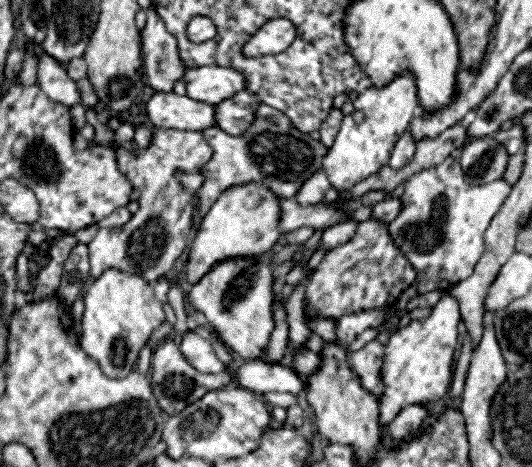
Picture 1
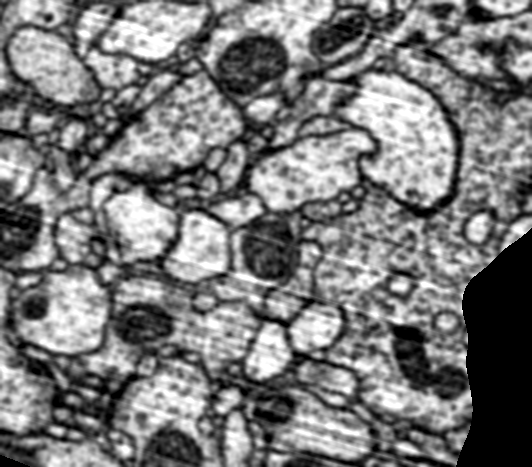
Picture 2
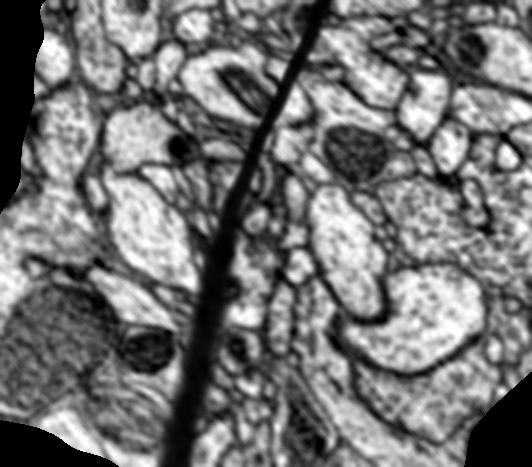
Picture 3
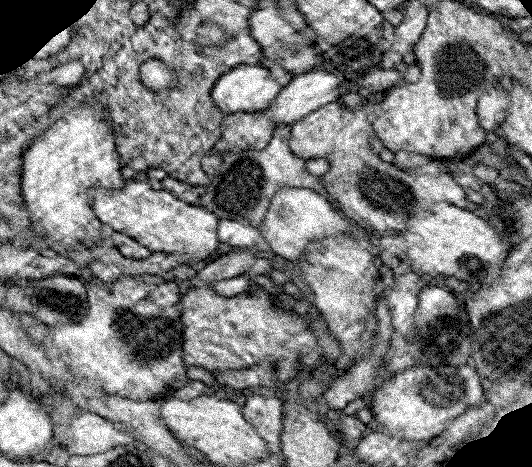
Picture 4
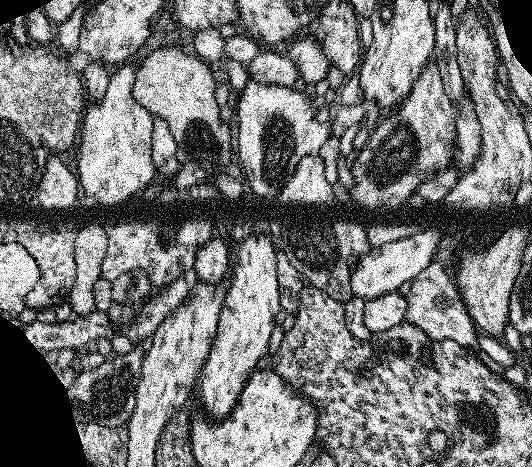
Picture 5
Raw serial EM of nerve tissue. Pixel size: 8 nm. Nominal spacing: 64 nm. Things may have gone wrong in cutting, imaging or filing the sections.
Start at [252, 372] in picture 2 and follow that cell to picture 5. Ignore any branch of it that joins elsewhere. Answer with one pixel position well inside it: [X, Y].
[377, 272]

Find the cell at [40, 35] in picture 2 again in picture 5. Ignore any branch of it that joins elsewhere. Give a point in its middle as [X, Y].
[166, 81]

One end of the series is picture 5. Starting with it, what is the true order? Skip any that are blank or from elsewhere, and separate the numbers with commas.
5, 3, 1, 4, 2

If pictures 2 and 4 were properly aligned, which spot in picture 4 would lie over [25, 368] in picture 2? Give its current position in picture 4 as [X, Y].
[514, 225]

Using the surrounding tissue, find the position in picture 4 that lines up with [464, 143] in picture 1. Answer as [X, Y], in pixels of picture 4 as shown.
[71, 274]

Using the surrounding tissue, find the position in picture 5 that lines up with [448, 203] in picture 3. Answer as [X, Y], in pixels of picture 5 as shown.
[348, 347]

